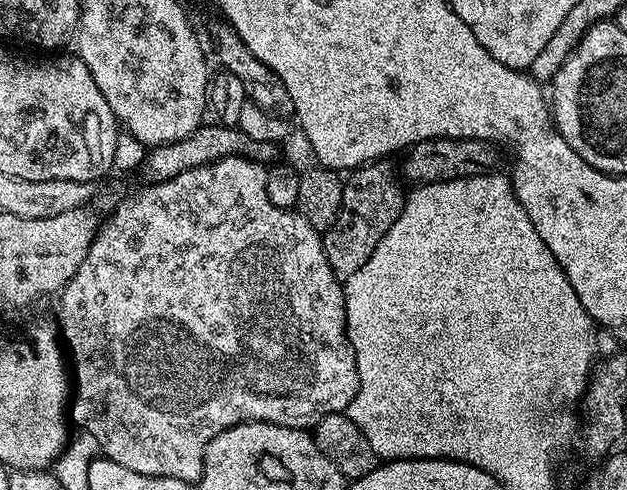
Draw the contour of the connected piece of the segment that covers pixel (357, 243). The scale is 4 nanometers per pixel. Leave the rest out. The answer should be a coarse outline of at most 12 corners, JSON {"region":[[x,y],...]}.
{"region":[[392,162],[344,180],[323,235],[342,281],[367,265],[405,207]]}

